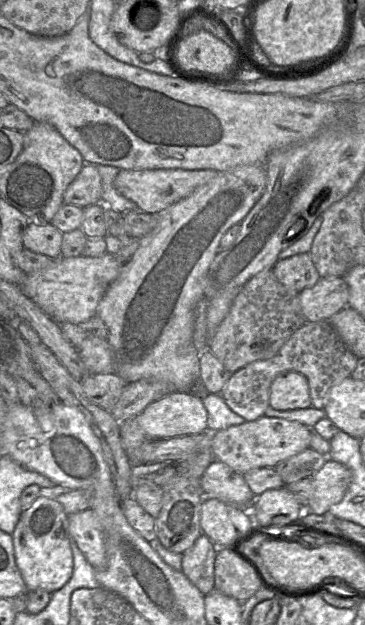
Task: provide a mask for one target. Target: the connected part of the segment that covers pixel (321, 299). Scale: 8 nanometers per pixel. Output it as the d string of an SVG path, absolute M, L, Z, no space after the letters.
M343 276L320 278L314 286L299 293L306 322L328 321L347 306L348 300L349 288Z

